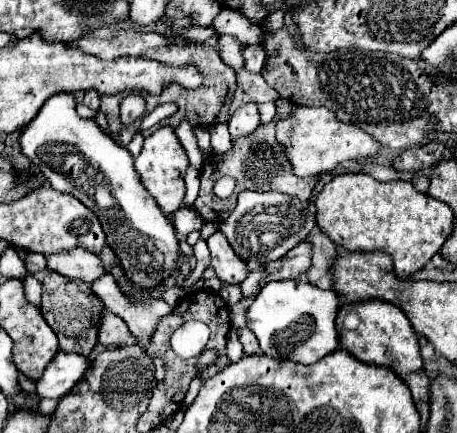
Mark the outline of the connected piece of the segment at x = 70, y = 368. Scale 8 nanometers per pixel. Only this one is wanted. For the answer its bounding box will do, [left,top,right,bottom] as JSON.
[37,351,89,399]

